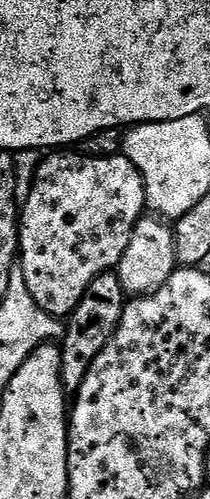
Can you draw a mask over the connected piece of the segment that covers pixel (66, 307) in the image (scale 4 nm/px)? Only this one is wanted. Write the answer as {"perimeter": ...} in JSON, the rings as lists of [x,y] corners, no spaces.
{"perimeter":[[[56,151],[45,157],[18,213],[18,267],[26,275],[34,303],[51,317],[64,319],[78,307],[86,287],[98,275],[115,270],[126,255],[130,235],[146,213],[144,180],[123,155],[89,157],[80,151]]]}

